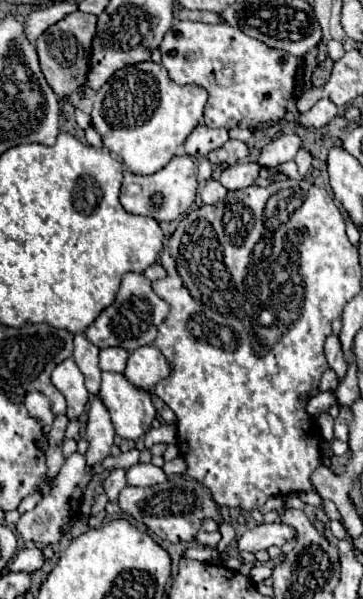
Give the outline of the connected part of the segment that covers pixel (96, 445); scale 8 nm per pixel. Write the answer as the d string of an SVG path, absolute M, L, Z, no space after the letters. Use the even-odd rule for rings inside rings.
M97 397L91 403L89 409L89 419L87 419L87 441L89 441L89 449L85 453L87 459L87 467L95 467L99 463L103 463L105 457L109 457L111 445L113 445L113 423L109 419L109 411L105 409L105 405L101 403L101 399Z

